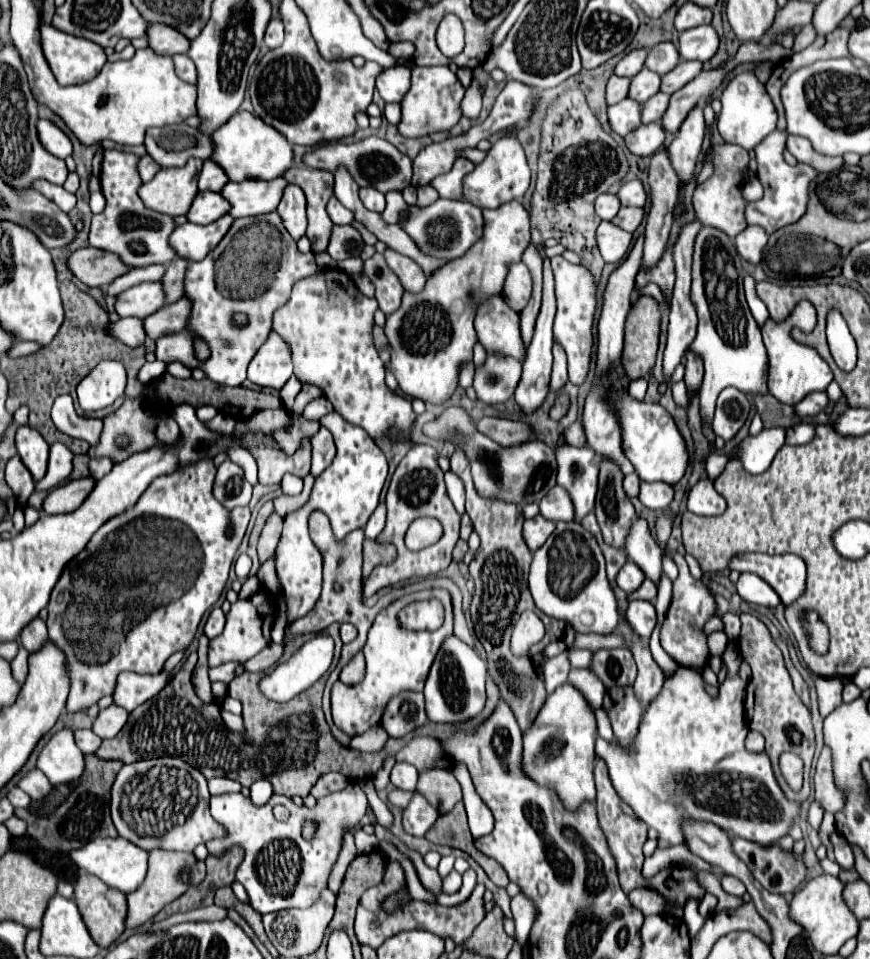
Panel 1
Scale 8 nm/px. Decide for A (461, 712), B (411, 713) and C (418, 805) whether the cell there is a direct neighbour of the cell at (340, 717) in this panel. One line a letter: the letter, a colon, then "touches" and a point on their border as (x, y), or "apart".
A: touches (433, 661)
B: touches (394, 695)
C: apart

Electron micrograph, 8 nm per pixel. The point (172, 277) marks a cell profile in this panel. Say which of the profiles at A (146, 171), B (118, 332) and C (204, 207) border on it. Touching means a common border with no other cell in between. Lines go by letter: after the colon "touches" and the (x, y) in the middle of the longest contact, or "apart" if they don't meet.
A: apart
B: apart
C: apart

